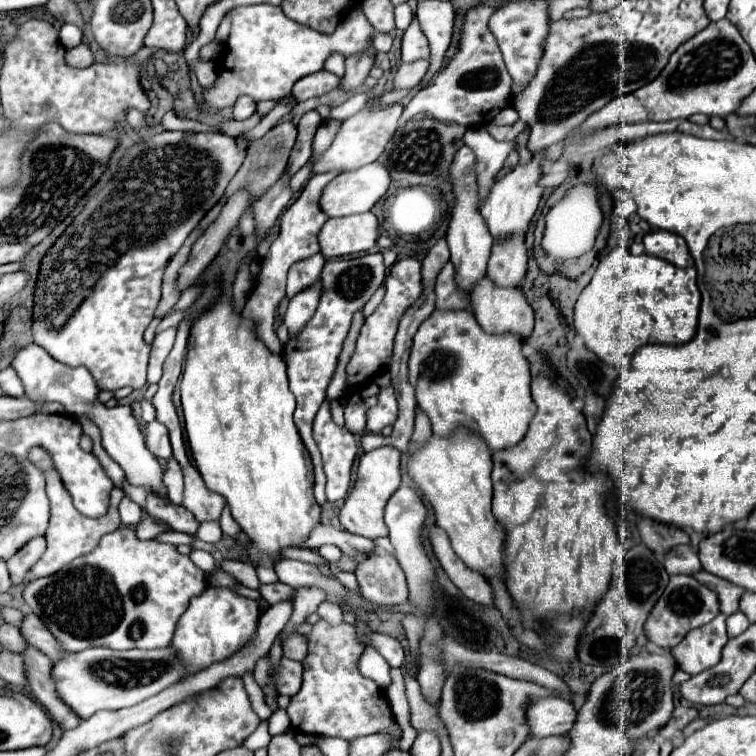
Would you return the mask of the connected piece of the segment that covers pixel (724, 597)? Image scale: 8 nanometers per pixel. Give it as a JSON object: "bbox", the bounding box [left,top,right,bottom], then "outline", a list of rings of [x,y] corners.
{"bbox":[694,571,746,615],"outline":[[[700,571],[700,575],[694,575],[694,579],[700,581],[702,585],[706,585],[706,587],[718,591],[718,595],[720,595],[720,611],[724,615],[732,615],[732,613],[738,611],[740,599],[746,593],[746,589],[742,589],[738,585],[732,585],[730,581],[724,581],[724,579],[720,579],[720,577],[716,577],[716,575],[708,573],[708,571]]]}

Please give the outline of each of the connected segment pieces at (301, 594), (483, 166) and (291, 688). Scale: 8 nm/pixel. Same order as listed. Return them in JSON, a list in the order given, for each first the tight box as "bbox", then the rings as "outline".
[{"bbox":[284,587,326,633],"outline":[[[298,587],[294,597],[294,613],[284,627],[284,633],[294,633],[296,625],[302,625],[310,613],[316,611],[316,607],[326,599],[324,589],[320,587]]]},{"bbox":[464,126,516,199],"outline":[[[479,126],[467,129],[464,143],[476,153],[476,175],[478,175],[480,199],[484,199],[488,187],[492,187],[496,179],[496,173],[504,167],[508,153],[516,149],[516,141],[508,141],[508,143],[496,141],[484,126]]]},{"bbox":[272,657,302,695],"outline":[[[282,657],[280,665],[276,667],[276,673],[272,675],[272,681],[276,683],[276,691],[280,695],[296,695],[302,685],[302,665],[298,661]]]}]

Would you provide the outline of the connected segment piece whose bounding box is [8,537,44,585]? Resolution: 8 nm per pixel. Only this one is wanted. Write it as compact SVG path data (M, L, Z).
M34 537L8 559L8 571L14 585L26 579L26 573L40 559L40 555L44 555L44 537Z

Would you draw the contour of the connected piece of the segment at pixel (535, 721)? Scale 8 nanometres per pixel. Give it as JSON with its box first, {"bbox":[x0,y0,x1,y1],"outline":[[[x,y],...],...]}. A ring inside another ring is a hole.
{"bbox":[528,697,576,737],"outline":[[[546,697],[530,703],[528,707],[530,735],[548,737],[548,735],[564,735],[572,729],[576,721],[576,709],[570,701],[562,697]]]}

